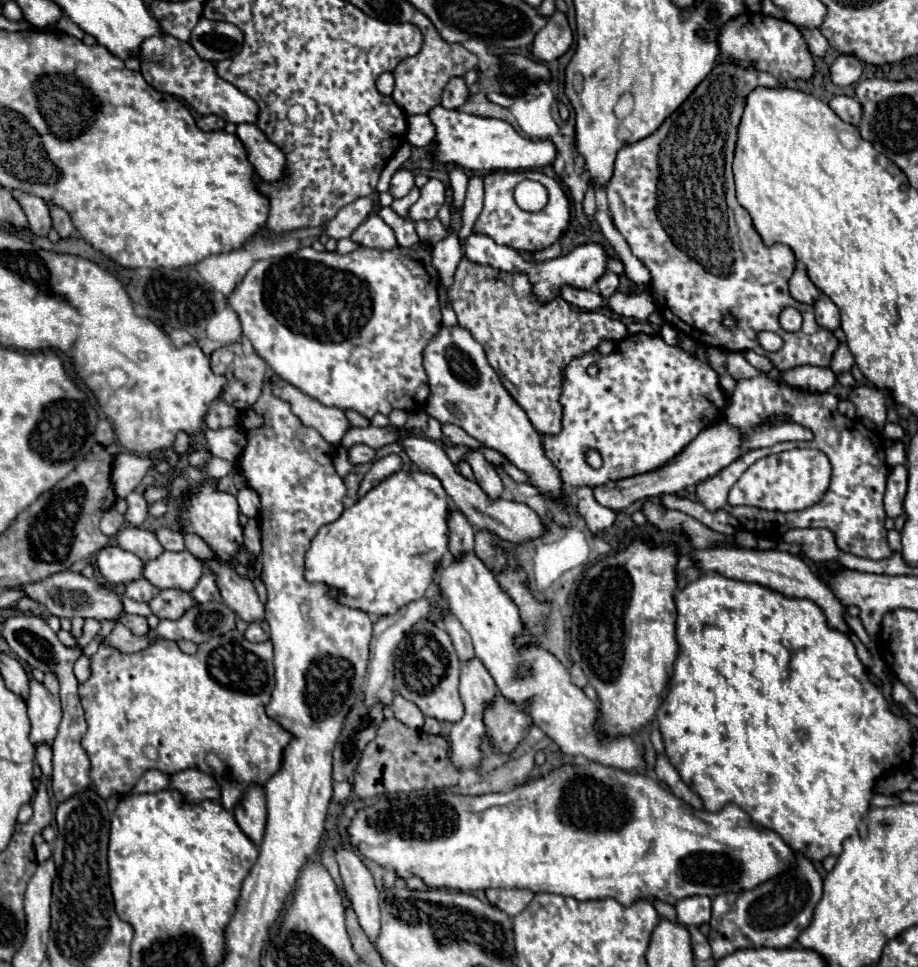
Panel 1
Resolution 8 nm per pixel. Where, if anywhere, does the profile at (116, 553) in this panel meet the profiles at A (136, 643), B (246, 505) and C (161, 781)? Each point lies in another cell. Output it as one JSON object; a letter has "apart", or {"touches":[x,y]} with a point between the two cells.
{"A":"apart","B":"apart","C":"apart"}

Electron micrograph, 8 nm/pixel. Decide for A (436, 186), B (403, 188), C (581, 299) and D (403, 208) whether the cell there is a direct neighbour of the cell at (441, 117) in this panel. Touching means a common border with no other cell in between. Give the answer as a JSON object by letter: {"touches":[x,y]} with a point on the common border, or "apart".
{"A":"apart","B":"apart","C":"apart","D":"apart"}

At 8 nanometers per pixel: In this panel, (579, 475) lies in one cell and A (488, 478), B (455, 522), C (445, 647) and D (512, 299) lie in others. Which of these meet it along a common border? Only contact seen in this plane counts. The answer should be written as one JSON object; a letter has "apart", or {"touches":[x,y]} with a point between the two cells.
{"A":"apart","B":"apart","C":"apart","D":{"touches":[562,391]}}

